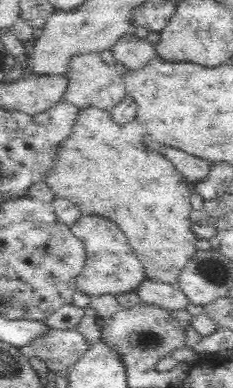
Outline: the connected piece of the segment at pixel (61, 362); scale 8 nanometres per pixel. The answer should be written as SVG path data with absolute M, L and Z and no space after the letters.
M77 328L48 329L30 344L19 348L27 357L35 354L46 363L48 372L69 370L91 347L88 338Z

